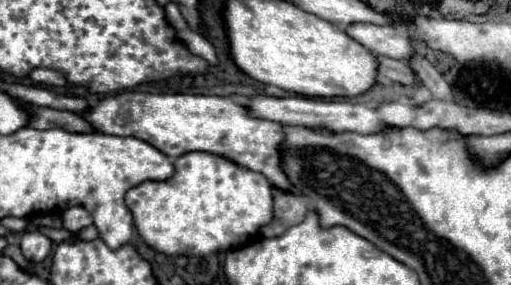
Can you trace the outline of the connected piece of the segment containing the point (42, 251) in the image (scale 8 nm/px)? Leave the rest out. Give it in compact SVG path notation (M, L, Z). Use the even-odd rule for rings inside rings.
M28 229L22 235L20 249L28 261L44 261L52 251L52 241L38 229Z

